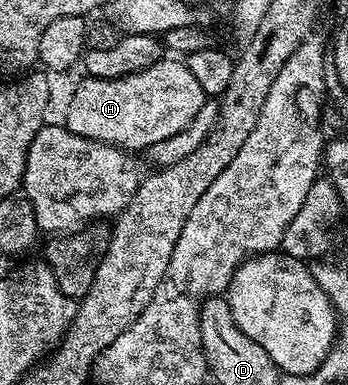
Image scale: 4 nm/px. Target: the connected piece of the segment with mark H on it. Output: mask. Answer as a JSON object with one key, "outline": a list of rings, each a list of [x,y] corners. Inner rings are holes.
{"outline":[[[164,57],[156,65],[148,65],[148,69],[140,69],[140,73],[128,73],[128,77],[83,78],[72,94],[65,126],[73,135],[97,143],[107,143],[131,153],[145,152],[156,145],[156,141],[180,133],[180,129],[200,113],[200,105],[207,102],[204,89],[200,89],[196,77],[188,73],[185,62],[178,57]]]}

